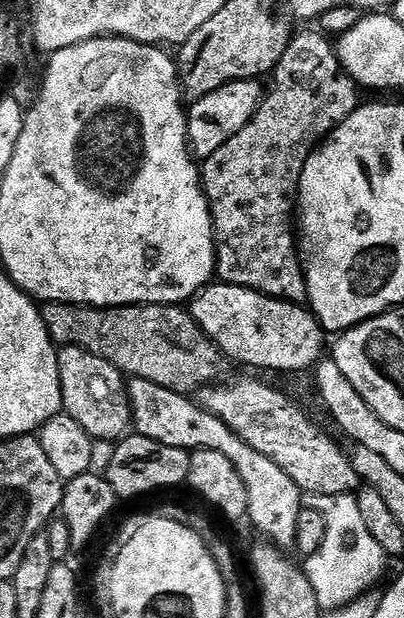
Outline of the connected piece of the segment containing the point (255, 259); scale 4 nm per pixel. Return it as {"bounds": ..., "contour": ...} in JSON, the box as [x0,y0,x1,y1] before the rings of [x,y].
{"bounds":[203,30,359,304],"contour":[[[298,30],[293,36],[292,42],[289,43],[287,53],[283,55],[281,66],[275,72],[275,80],[277,79],[277,88],[270,90],[266,94],[265,102],[261,104],[260,110],[255,113],[252,121],[235,133],[235,137],[231,137],[231,141],[227,141],[227,145],[223,145],[223,149],[215,149],[215,153],[211,153],[211,157],[204,160],[203,163],[203,182],[205,184],[205,195],[209,198],[209,205],[213,209],[213,230],[217,237],[217,253],[222,260],[225,259],[229,264],[222,266],[219,271],[219,279],[222,283],[234,283],[240,287],[246,287],[252,291],[258,291],[264,295],[270,295],[276,299],[285,299],[288,303],[304,304],[309,297],[309,289],[305,284],[305,269],[303,266],[302,256],[299,254],[299,235],[295,230],[295,216],[297,210],[297,190],[301,184],[303,177],[303,169],[307,165],[307,161],[313,156],[319,144],[328,139],[330,133],[343,121],[347,121],[347,117],[351,117],[351,113],[355,113],[355,109],[359,106],[359,98],[357,99],[357,91],[359,92],[359,84],[351,78],[345,71],[344,65],[341,63],[341,57],[338,48],[335,46],[334,40],[330,36],[322,33],[320,30],[301,31]]]}

